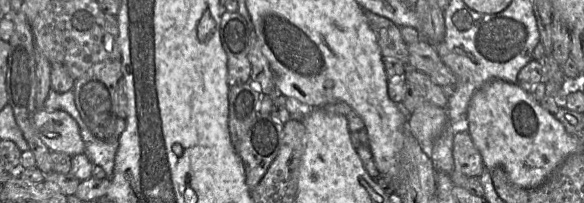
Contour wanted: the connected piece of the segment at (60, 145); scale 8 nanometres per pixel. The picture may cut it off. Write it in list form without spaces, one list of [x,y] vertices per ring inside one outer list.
[[[38,109],[33,116],[33,124],[39,138],[51,152],[62,152],[71,157],[85,153],[85,145],[77,122],[65,111]]]

